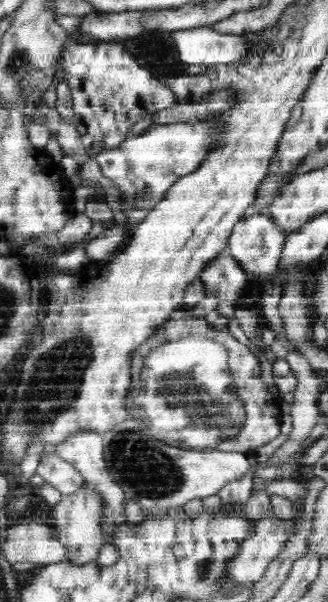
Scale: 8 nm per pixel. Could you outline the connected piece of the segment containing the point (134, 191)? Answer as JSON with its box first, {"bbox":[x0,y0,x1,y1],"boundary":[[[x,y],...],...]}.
{"bbox":[95,122,217,209],"boundary":[[[213,122],[155,124],[141,134],[127,137],[118,147],[95,155],[102,173],[121,191],[122,200],[136,209],[152,209],[164,199],[170,187],[202,163],[217,146]]]}

